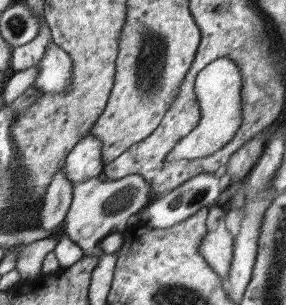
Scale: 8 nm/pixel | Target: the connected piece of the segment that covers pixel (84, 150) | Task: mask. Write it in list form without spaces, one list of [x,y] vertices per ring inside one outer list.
[[[88,131],[80,143],[68,153],[64,173],[72,184],[98,177],[105,167],[102,161],[102,141]]]

